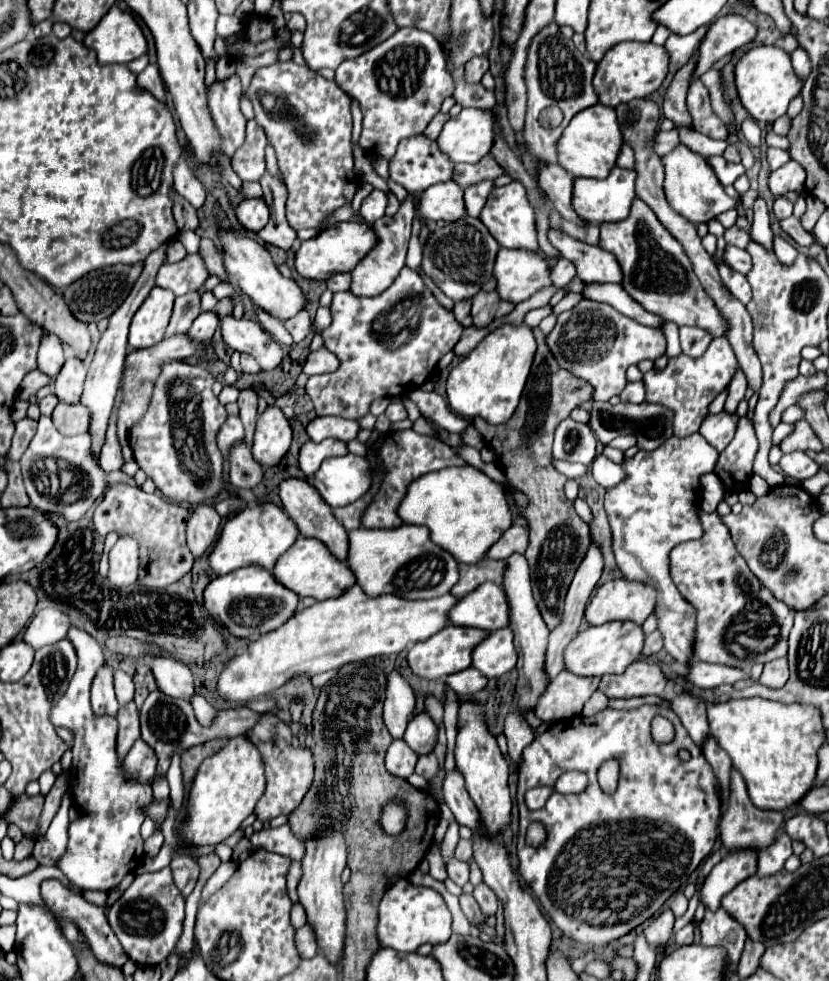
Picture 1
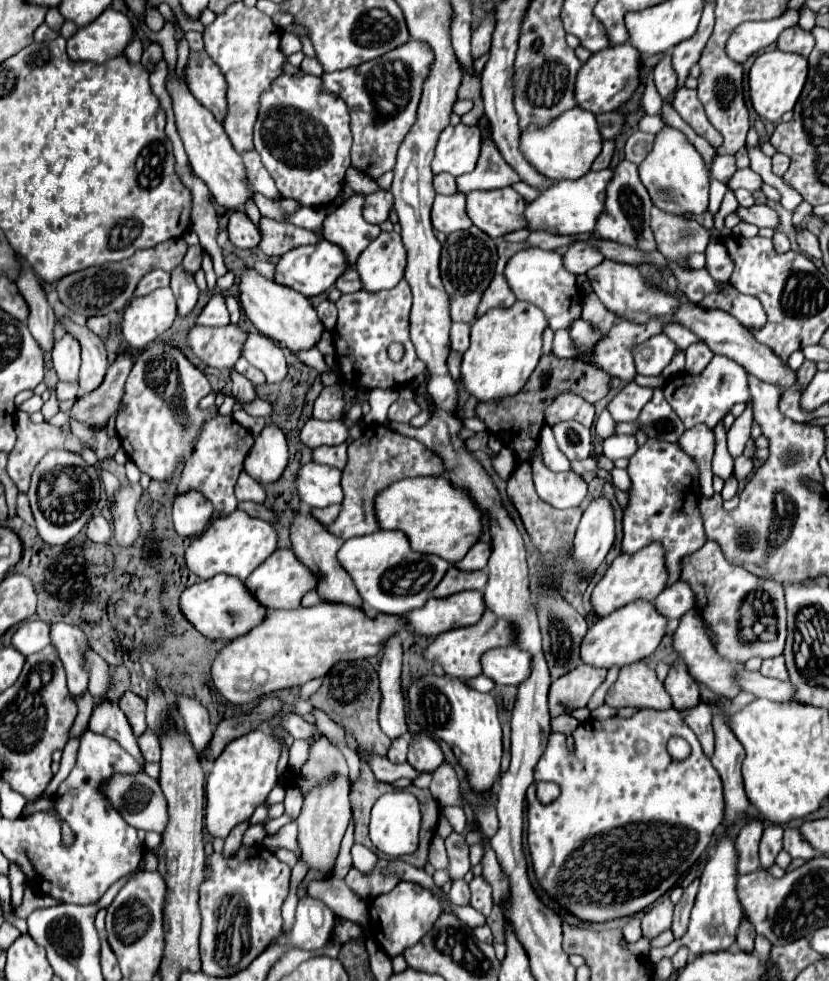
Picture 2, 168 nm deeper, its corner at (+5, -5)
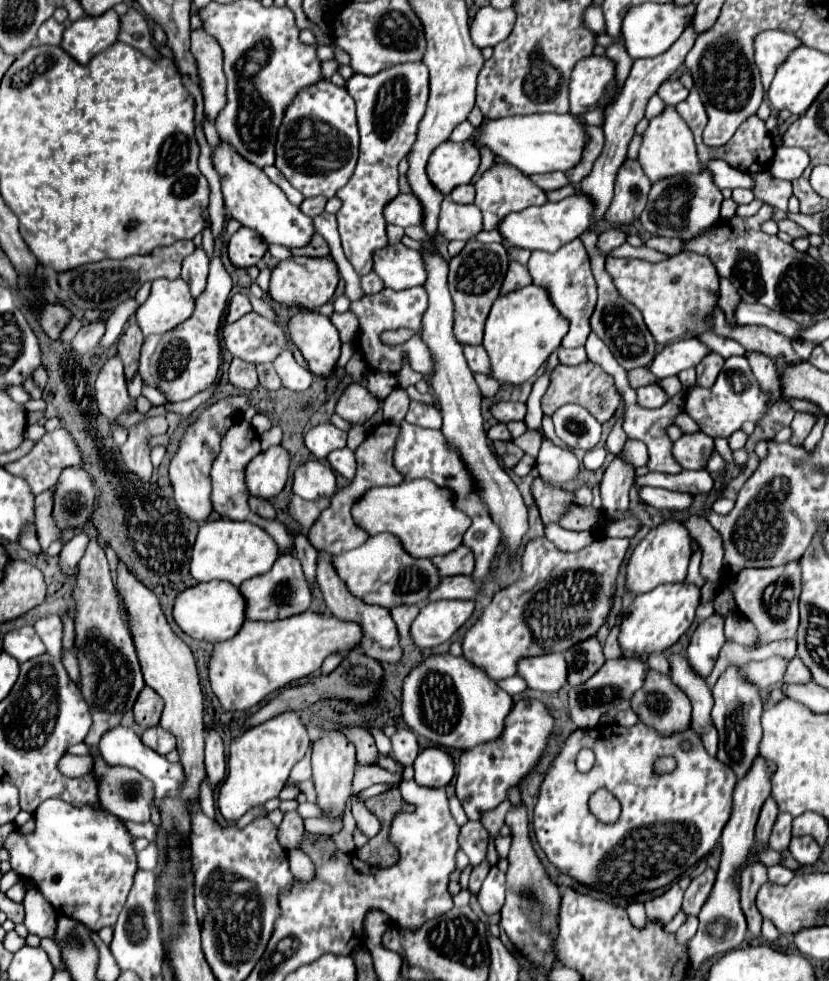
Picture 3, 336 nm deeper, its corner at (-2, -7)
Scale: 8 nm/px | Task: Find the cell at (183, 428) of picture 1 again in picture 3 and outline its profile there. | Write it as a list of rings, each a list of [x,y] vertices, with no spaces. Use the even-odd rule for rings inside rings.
[[[222,236],[216,240],[214,258],[210,262],[208,286],[198,296],[194,314],[186,322],[178,324],[166,334],[144,338],[142,358],[140,358],[142,384],[156,386],[166,396],[168,402],[182,402],[202,390],[208,390],[216,382],[216,376],[218,376],[218,368],[220,368],[218,328],[220,328],[224,306],[226,306],[228,294],[232,288],[230,274],[224,270],[220,262],[220,242],[222,242]]]

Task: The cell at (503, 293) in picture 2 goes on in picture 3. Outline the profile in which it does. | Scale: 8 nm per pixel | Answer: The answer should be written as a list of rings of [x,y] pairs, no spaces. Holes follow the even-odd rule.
[[[510,262],[510,268],[506,272],[506,278],[504,278],[504,284],[500,288],[500,294],[510,294],[514,290],[520,290],[524,286],[532,284],[532,278],[528,276],[528,268],[518,264],[518,262]]]

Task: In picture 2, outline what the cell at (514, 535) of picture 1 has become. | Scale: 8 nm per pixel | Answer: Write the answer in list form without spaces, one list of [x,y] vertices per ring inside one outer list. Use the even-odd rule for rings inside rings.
[[[477,542],[473,544],[473,548],[469,548],[469,554],[465,554],[461,562],[457,562],[457,566],[459,570],[483,570],[487,566],[489,554],[491,554],[491,544]]]

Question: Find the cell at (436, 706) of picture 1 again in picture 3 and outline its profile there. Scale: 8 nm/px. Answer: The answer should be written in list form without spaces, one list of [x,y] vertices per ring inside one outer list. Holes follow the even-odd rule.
[[[504,800],[498,808],[494,808],[490,810],[490,812],[486,812],[486,818],[482,818],[482,824],[490,830],[490,834],[492,834],[494,838],[498,836],[500,828],[504,826],[504,816],[506,816],[508,808],[510,808],[510,802],[508,802],[508,800]],[[484,820],[486,820],[486,822],[484,822]]]

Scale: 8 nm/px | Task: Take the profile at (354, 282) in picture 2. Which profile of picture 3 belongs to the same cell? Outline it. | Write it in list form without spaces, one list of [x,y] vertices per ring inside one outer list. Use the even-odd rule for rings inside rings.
[[[374,272],[362,276],[362,278],[360,278],[360,284],[362,284],[364,294],[376,294],[376,292],[380,292],[380,290],[384,288],[384,284],[380,284],[380,278],[378,278]]]

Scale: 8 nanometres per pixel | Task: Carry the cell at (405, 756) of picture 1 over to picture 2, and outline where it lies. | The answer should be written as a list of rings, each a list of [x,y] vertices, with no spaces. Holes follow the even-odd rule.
[[[405,736],[393,740],[393,744],[389,746],[389,752],[387,752],[387,758],[391,762],[405,762],[407,760],[407,746],[409,746],[409,740]]]

